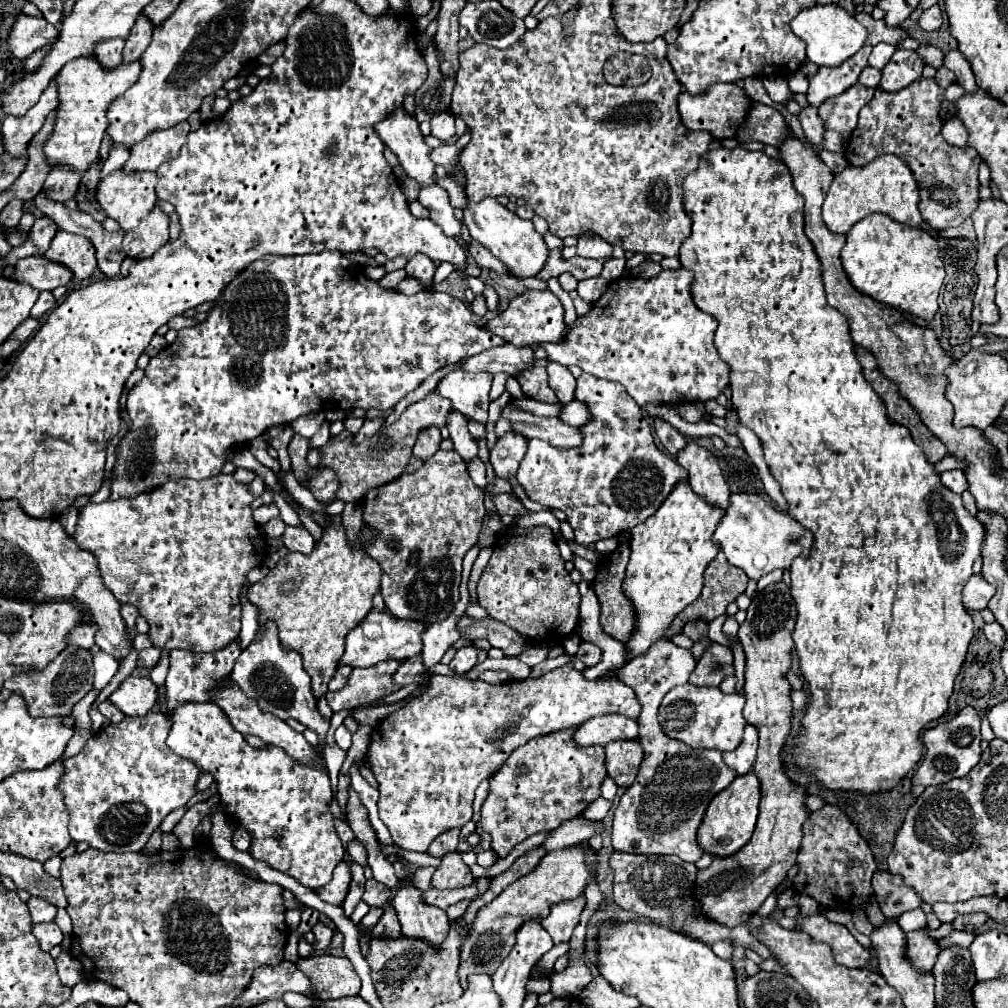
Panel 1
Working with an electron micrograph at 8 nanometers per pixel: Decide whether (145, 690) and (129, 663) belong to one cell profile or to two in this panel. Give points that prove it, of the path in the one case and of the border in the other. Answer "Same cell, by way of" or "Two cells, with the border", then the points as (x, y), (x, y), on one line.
Two cells, with the border (108, 699), (109, 695), (129, 675), (132, 675)

